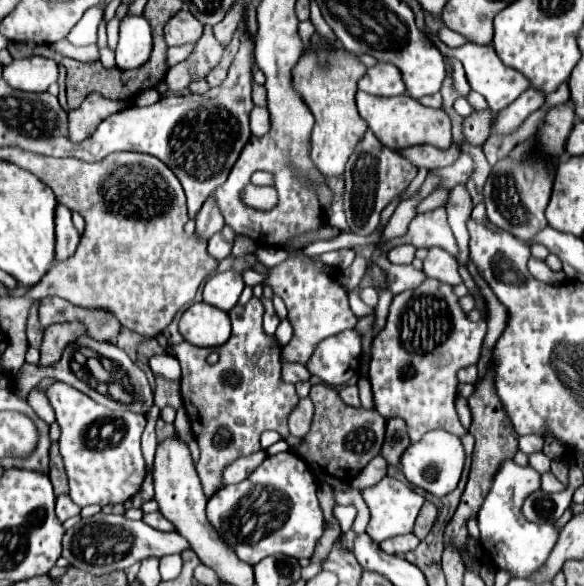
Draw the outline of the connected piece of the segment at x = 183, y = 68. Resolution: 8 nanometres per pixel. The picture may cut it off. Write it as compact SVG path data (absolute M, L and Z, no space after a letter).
M205 26L203 36L197 40L193 52L189 54L187 60L175 64L165 80L169 84L169 90L181 92L185 90L193 80L207 78L207 74L221 62L223 56L223 46L215 40L211 26Z

